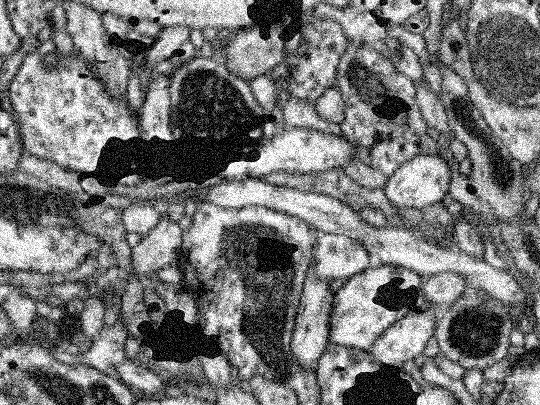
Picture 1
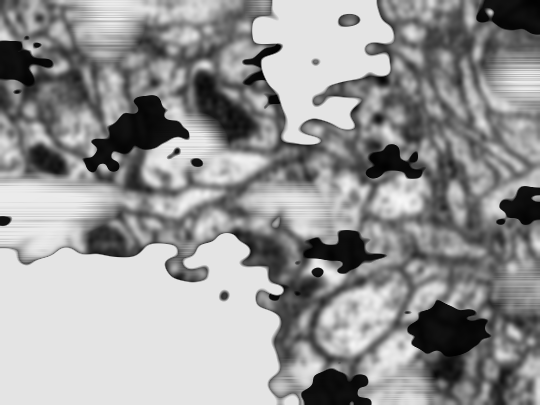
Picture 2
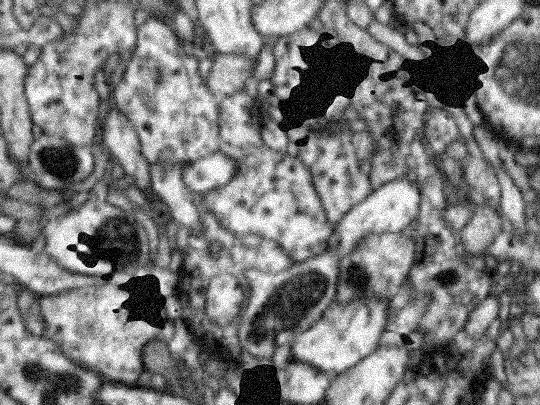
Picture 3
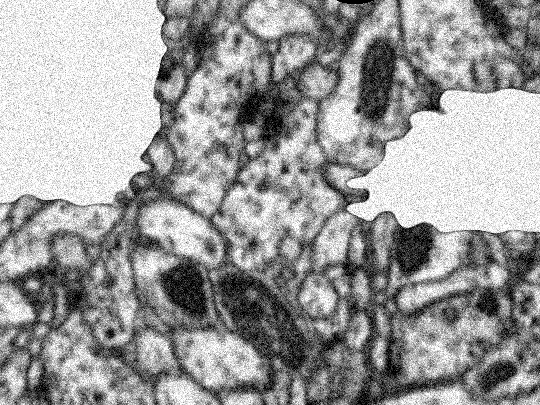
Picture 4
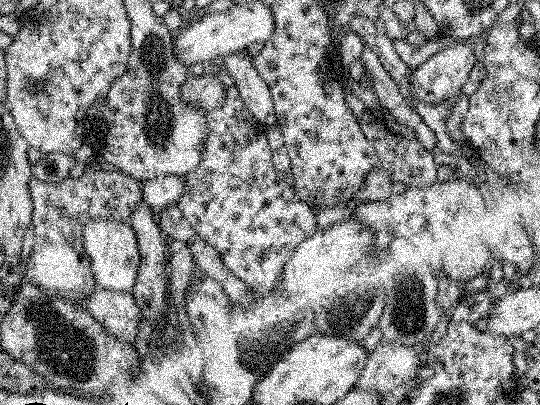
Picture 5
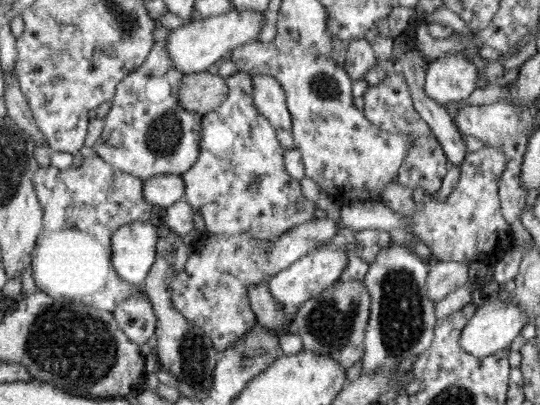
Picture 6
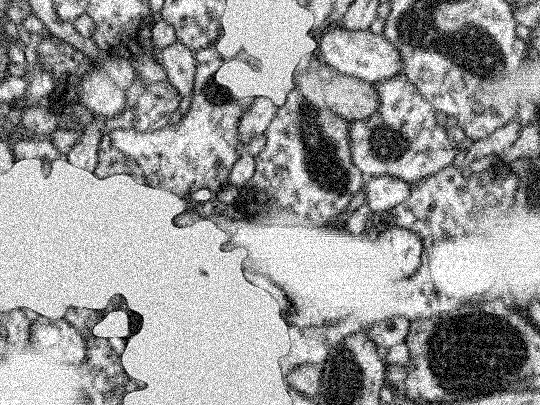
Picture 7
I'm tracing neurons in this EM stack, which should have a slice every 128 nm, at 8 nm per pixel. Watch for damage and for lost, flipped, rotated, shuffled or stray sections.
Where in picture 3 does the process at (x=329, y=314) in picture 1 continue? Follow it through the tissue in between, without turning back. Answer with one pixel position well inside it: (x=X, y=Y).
(x=298, y=385)

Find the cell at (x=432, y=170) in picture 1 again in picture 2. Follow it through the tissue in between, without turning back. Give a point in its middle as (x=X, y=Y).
(x=402, y=198)

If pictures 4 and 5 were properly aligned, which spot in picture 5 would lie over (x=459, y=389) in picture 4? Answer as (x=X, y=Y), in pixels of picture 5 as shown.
(x=70, y=395)

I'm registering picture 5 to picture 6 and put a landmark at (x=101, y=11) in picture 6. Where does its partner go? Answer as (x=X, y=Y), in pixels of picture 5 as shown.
(x=91, y=16)

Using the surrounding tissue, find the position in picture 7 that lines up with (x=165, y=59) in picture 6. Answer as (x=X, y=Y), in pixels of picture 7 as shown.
(x=374, y=59)

